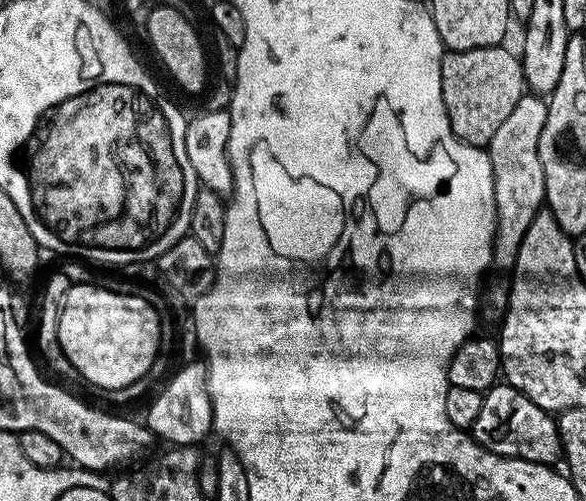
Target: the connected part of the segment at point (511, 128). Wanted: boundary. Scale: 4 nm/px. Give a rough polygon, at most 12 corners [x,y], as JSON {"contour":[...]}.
{"contour":[[532,91],[489,140],[497,236],[512,270],[545,205],[539,135],[547,101]]}

